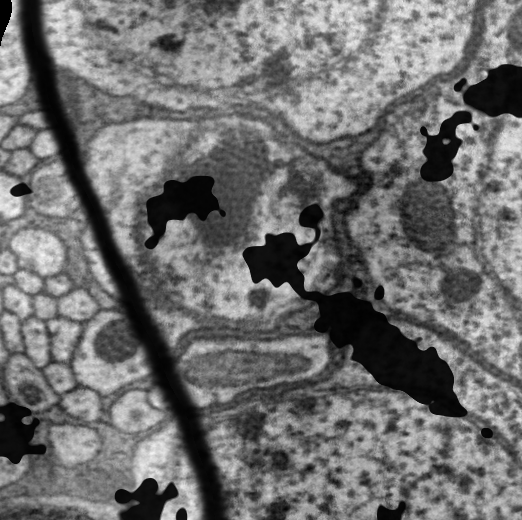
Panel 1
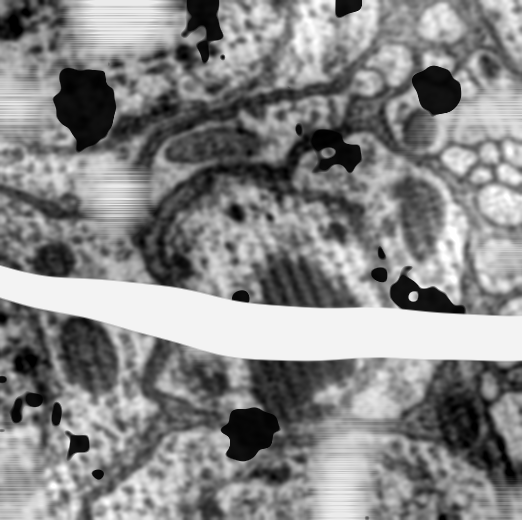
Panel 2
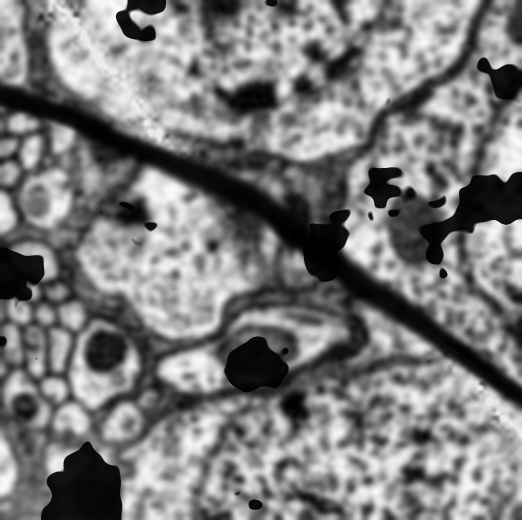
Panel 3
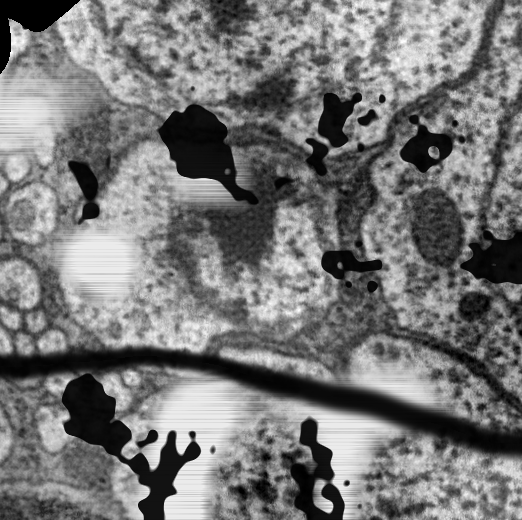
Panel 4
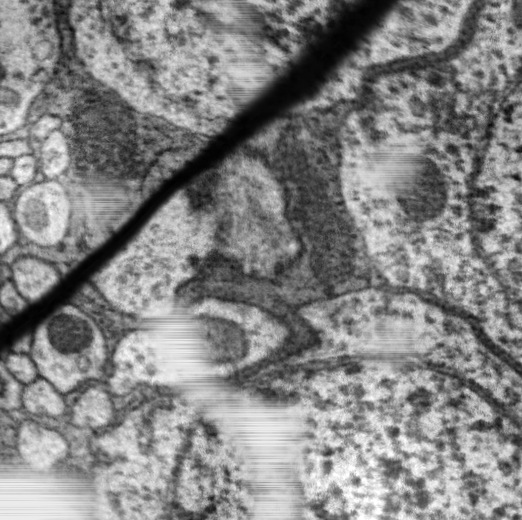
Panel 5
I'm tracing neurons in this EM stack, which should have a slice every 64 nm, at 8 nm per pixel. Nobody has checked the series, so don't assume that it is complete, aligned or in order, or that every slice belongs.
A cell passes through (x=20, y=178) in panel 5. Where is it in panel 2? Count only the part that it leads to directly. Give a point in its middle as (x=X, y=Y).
(x=517, y=309)

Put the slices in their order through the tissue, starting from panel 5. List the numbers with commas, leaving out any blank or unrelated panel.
5, 3, 4, 1, 2

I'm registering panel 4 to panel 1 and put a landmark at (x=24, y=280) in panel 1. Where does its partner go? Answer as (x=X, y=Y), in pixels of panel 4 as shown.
(x=4, y=311)

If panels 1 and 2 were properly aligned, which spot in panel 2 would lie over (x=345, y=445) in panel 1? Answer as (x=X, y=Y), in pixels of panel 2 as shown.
(x=125, y=83)

